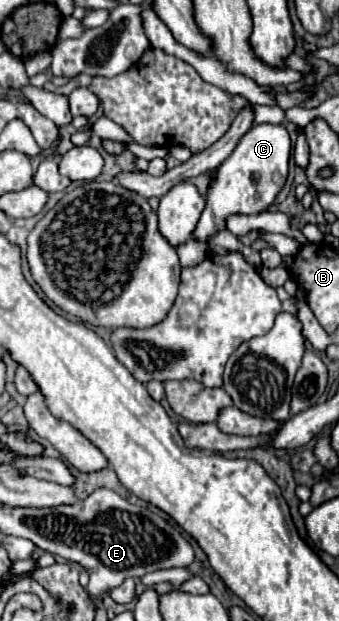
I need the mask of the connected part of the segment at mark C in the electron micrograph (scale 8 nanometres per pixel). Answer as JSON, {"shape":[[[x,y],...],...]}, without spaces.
{"shape":[[[262,123],[252,127],[236,145],[232,155],[216,169],[216,177],[206,193],[206,209],[192,233],[196,241],[208,241],[214,231],[226,229],[230,215],[258,215],[266,211],[282,191],[288,175],[290,137],[284,125]]]}

